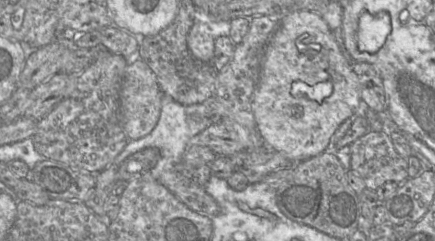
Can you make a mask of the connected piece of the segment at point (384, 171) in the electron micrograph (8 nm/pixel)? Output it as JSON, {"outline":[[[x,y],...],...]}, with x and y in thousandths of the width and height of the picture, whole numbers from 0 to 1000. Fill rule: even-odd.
{"outline":[[[855,544],[805,598],[805,701],[821,718],[839,759],[841,780],[864,793],[876,768],[903,751],[920,768],[938,739],[938,660],[922,651],[910,627],[894,560],[876,544]]]}

